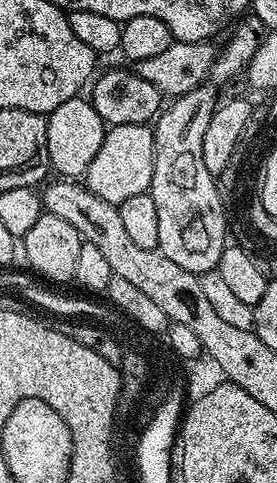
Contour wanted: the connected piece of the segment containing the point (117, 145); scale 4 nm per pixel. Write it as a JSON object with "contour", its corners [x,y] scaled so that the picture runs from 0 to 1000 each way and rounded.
{"contour":[[[542,257],[408,259],[375,273],[365,313],[350,313],[336,337],[321,337],[307,381],[336,404],[379,412],[419,429],[477,404],[534,398],[552,371],[560,327],[560,271]]]}

